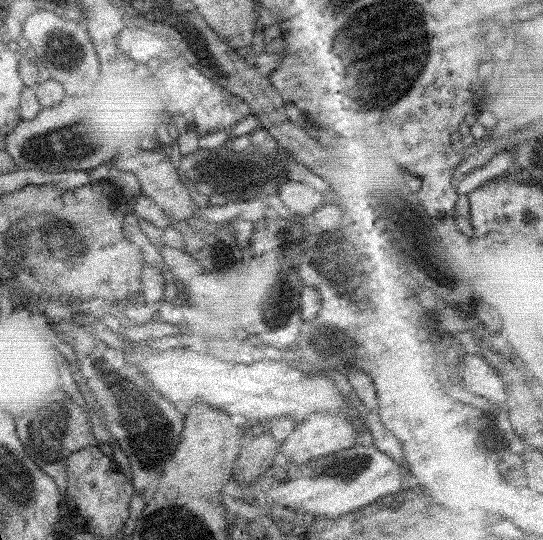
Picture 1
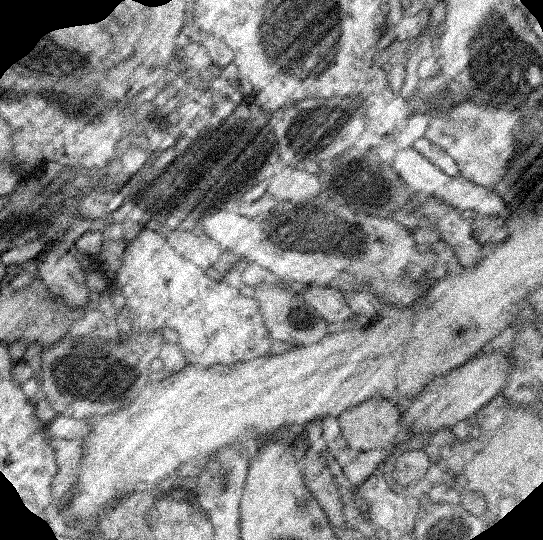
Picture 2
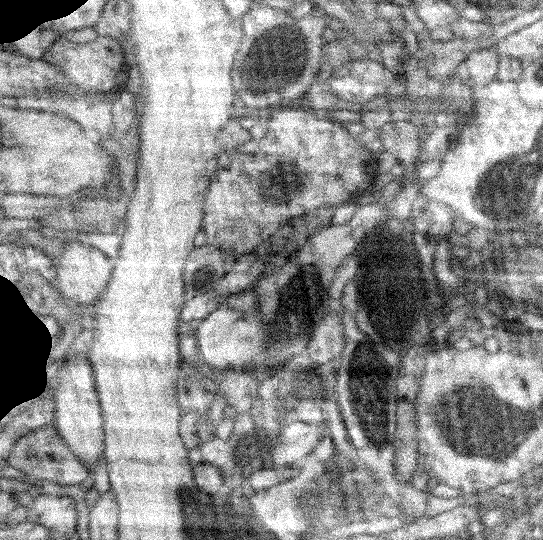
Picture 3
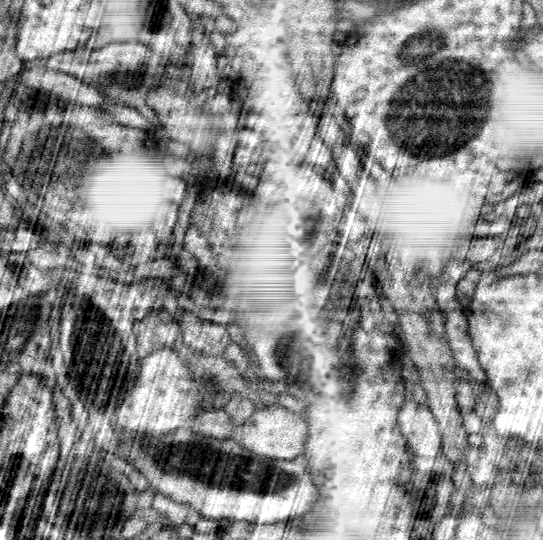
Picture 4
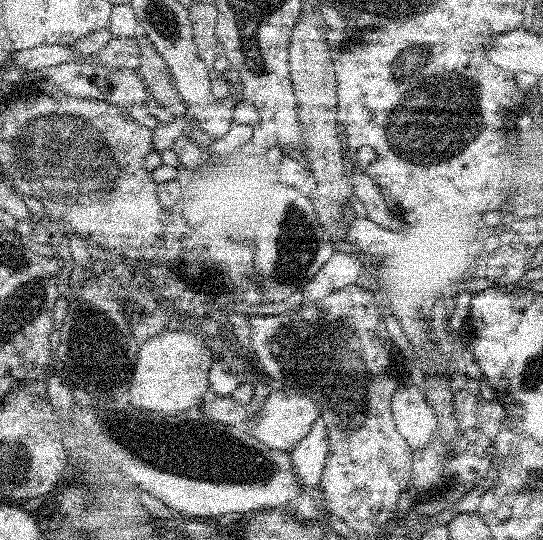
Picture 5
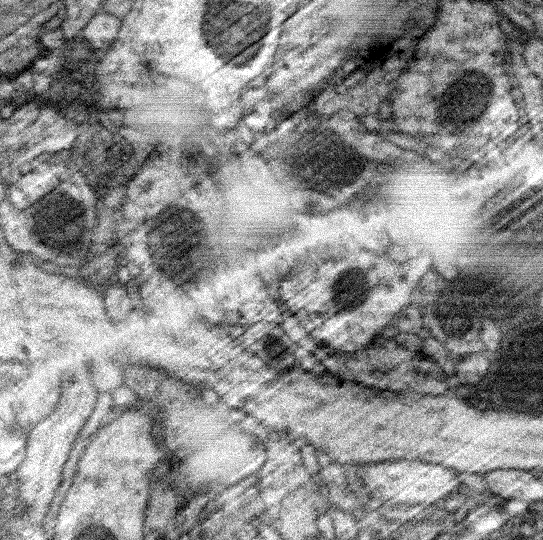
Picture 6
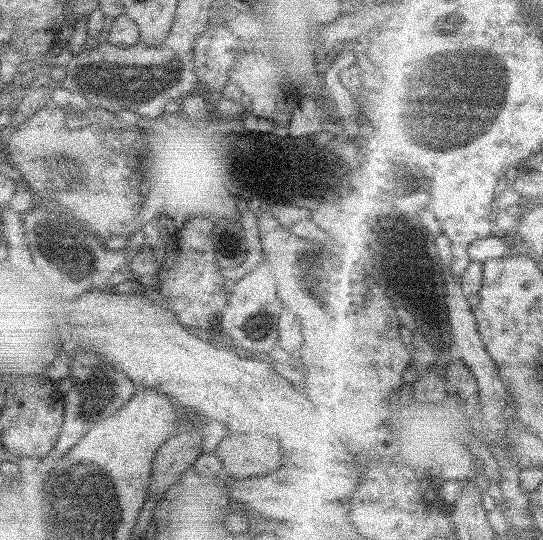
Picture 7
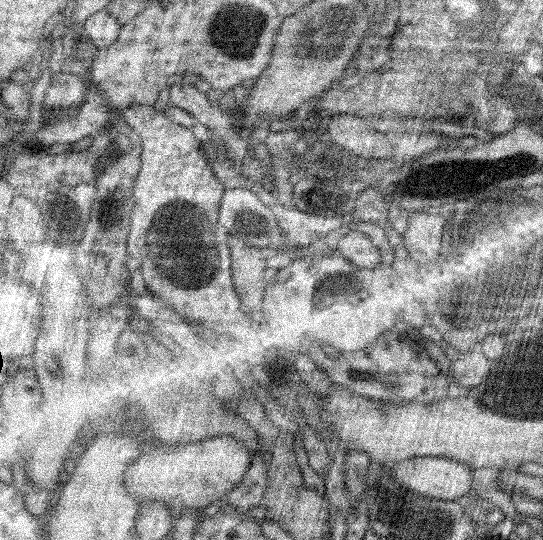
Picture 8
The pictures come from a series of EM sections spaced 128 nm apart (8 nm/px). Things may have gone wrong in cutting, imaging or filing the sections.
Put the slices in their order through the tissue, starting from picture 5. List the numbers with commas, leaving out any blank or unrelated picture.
5, 4, 1, 7, 2, 3, 6, 8

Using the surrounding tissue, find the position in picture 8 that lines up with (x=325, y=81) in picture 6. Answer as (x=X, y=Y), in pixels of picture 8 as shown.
(x=327, y=80)

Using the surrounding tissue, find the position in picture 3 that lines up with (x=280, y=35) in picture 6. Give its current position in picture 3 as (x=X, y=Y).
(x=510, y=237)

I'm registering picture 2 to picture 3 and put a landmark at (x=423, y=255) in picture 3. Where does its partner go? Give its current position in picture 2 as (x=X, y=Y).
(x=184, y=146)

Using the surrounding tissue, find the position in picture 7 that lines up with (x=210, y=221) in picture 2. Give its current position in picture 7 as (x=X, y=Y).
(x=255, y=205)

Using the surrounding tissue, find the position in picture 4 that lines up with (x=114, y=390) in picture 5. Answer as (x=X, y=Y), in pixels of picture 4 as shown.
(x=115, y=398)

